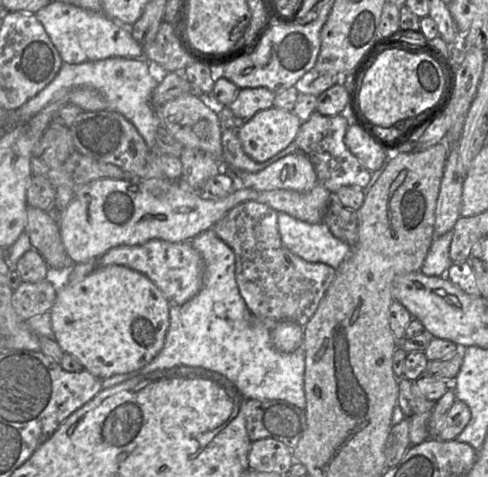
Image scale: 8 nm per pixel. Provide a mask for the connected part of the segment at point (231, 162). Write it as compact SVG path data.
M224 129L222 133L223 166L232 172L258 172L279 159L299 151L293 141L286 149L265 162L256 162L243 150L238 138L237 130Z

